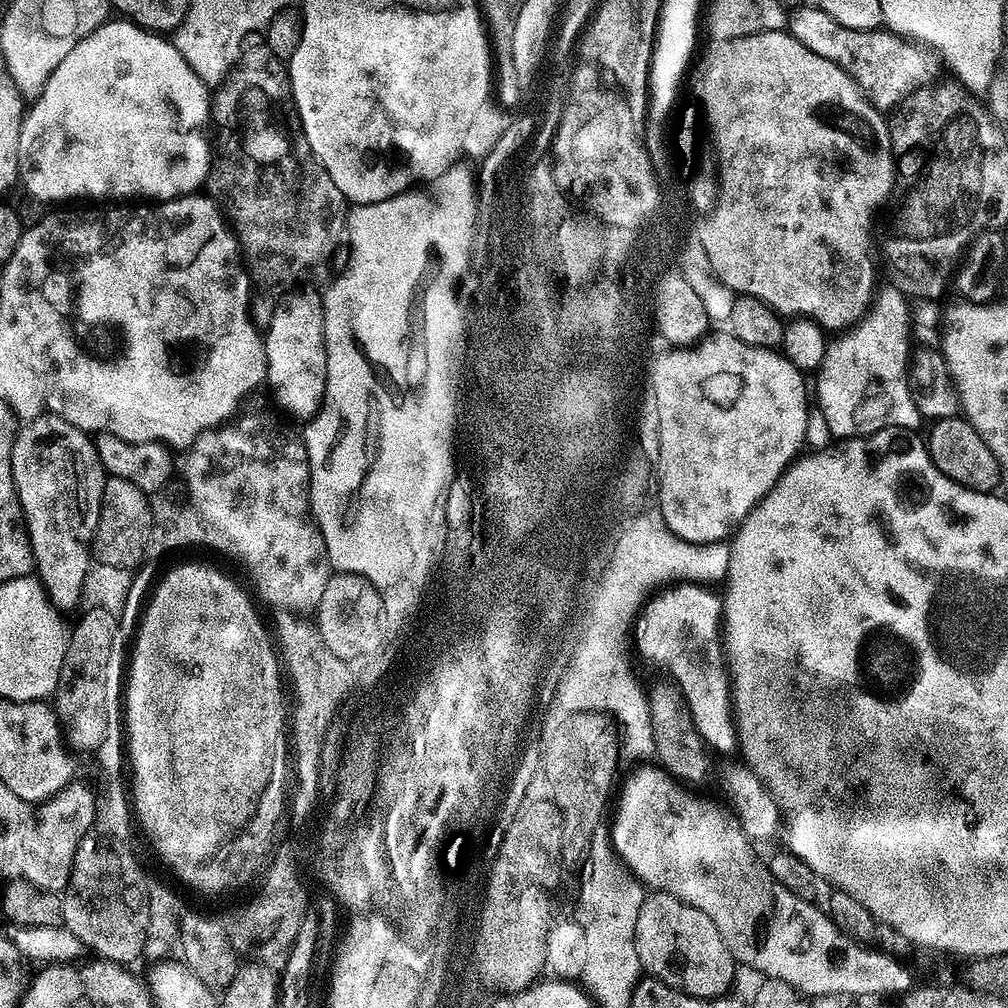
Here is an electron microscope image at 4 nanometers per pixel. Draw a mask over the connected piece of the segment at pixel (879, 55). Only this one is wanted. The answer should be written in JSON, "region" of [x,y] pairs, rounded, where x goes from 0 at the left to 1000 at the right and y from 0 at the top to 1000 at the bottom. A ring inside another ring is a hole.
{"region":[[[797,3],[791,6],[787,12],[785,9],[781,13],[780,30],[785,36],[792,38],[792,42],[796,42],[796,46],[800,46],[800,50],[808,50],[808,54],[812,54],[815,58],[823,58],[823,62],[830,63],[839,74],[848,79],[858,97],[868,107],[874,109],[886,108],[901,95],[902,91],[918,86],[928,78],[926,75],[929,71],[930,61],[926,53],[918,47],[903,43],[898,37],[891,36],[887,32],[843,30],[843,26],[835,26],[835,22],[827,22],[827,18],[823,18],[823,14],[815,14],[815,10],[808,10]]]}

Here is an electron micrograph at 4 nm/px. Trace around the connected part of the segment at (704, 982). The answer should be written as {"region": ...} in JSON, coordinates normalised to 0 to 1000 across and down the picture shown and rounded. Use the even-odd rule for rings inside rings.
{"region":[[[647,885],[640,888],[637,903],[633,903],[633,919],[631,920],[631,941],[636,961],[646,971],[655,972],[674,984],[680,984],[693,992],[713,992],[723,987],[722,979],[730,968],[732,957],[726,951],[720,935],[716,935],[716,927],[696,903],[688,903],[688,899],[681,899],[660,885]]]}

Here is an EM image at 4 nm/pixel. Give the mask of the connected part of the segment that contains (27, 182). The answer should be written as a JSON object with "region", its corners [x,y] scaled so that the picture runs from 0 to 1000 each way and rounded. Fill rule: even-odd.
{"region":[[[108,18],[97,30],[93,30],[85,38],[58,62],[58,65],[44,82],[39,95],[31,100],[24,112],[18,133],[18,176],[19,186],[24,186],[29,195],[40,198],[46,204],[60,204],[63,198],[79,198],[75,200],[158,200],[173,198],[177,194],[188,194],[197,191],[203,186],[206,177],[208,150],[206,139],[202,136],[202,123],[208,119],[208,87],[202,83],[190,69],[181,54],[162,35],[149,32],[145,28],[132,24],[126,18]]]}

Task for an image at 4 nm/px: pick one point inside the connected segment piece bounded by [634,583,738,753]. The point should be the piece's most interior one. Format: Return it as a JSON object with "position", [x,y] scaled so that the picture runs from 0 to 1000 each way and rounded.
{"position":[677,623]}

